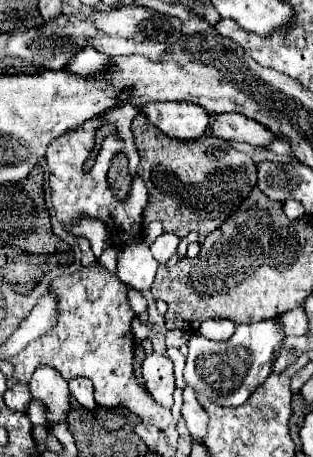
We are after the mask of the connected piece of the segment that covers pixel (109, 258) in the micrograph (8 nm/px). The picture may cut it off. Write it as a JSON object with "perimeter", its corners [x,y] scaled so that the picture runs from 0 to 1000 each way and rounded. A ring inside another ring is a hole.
{"perimeter":[[[339,543],[339,547],[326,551],[326,560],[313,565],[313,578],[319,578],[319,582],[332,582],[345,595],[358,595],[358,600],[364,600],[364,578],[371,578],[364,543]]]}

